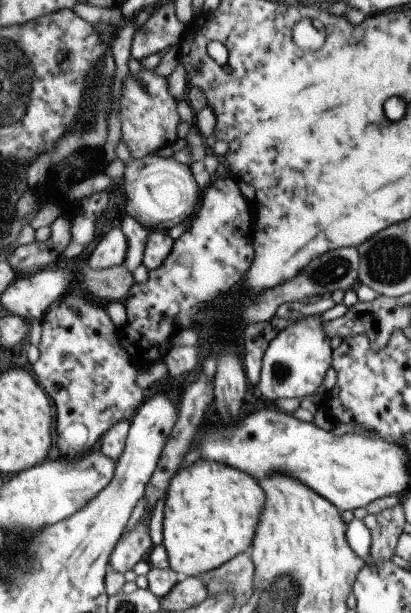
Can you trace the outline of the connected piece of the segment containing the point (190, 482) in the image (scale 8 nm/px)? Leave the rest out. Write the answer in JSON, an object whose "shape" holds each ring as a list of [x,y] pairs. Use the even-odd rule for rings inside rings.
{"shape":[[[203,458],[195,461],[193,466],[183,467],[171,479],[163,509],[163,544],[170,558],[170,567],[182,577],[199,577],[222,567],[237,555],[249,552],[265,507],[266,492],[247,472]]]}

